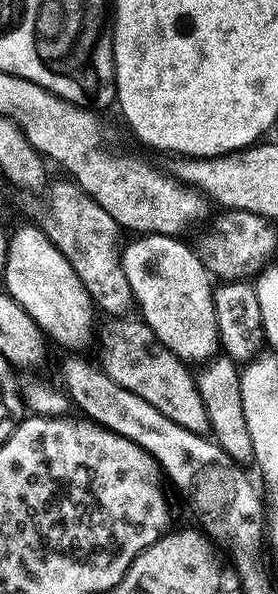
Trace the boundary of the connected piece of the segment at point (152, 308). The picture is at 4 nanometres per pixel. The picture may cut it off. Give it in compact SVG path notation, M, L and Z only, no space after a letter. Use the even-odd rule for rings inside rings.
M151 234L141 235L133 244L125 243L122 248L122 255L124 257L124 269L126 270L126 278L130 281L130 288L134 297L135 303L138 305L138 312L140 308L142 320L145 324L148 324L150 330L154 332L157 338L175 354L178 359L187 362L189 365L194 364L203 365L205 362L211 361L213 357L221 351L220 335L218 334L218 318L216 317L216 311L214 310L214 298L212 293L214 291L214 280L208 271L208 265L203 264L200 261L200 257L195 247L183 244L183 239L175 236L154 236Z

